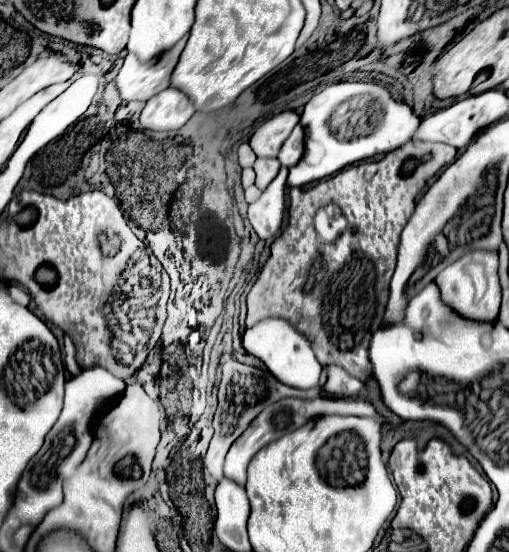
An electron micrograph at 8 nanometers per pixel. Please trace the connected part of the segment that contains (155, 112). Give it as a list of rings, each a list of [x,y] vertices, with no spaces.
[[[167,88],[147,100],[141,112],[141,126],[145,130],[177,130],[195,114],[193,102],[177,88]]]

